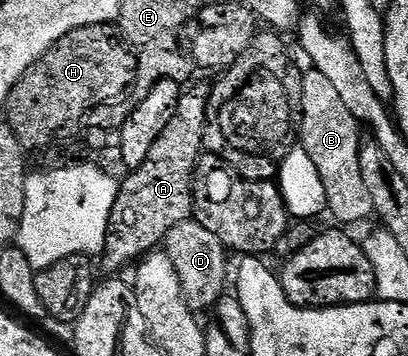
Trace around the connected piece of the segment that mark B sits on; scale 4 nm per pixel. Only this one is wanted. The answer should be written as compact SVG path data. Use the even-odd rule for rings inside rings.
M309 70L301 78L301 122L299 125L300 147L311 154L319 178L323 178L323 190L327 190L325 207L328 215L338 220L338 225L357 224L374 215L371 193L363 182L359 170L359 150L363 143L362 125L358 123L338 91L326 75Z

